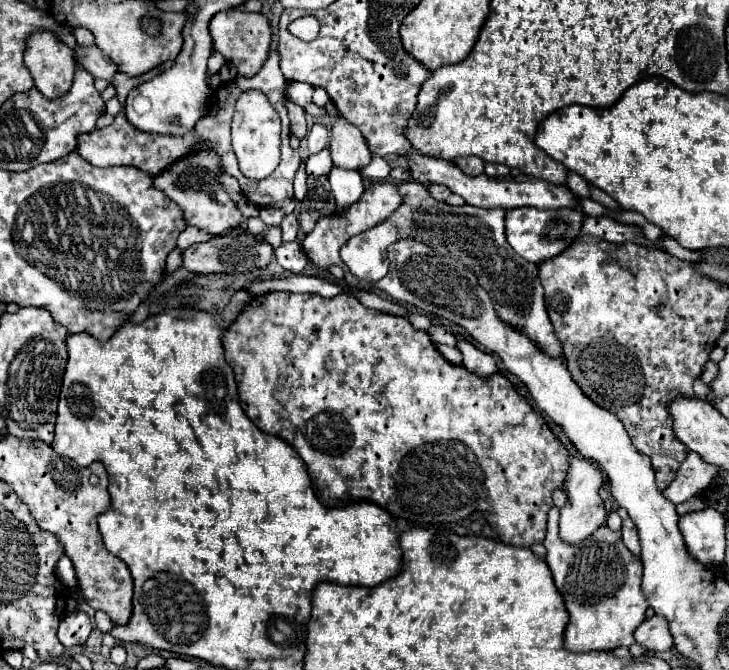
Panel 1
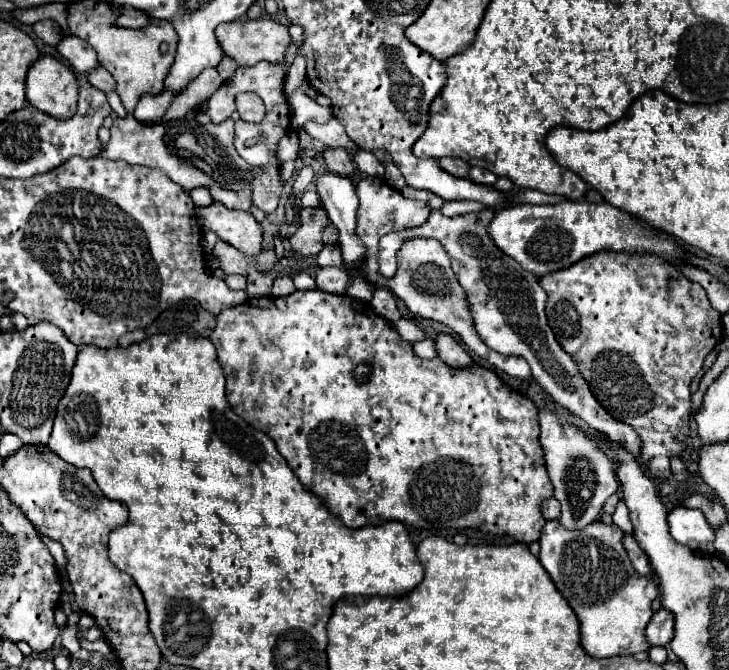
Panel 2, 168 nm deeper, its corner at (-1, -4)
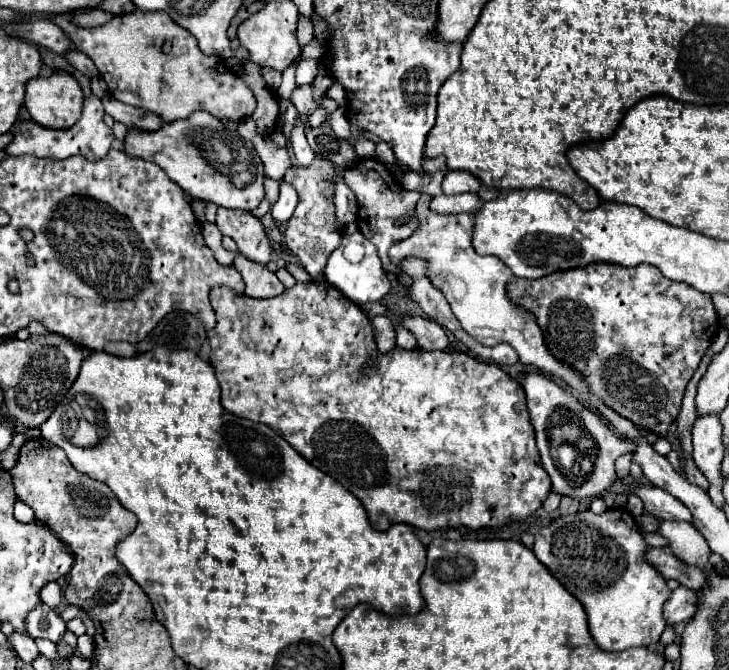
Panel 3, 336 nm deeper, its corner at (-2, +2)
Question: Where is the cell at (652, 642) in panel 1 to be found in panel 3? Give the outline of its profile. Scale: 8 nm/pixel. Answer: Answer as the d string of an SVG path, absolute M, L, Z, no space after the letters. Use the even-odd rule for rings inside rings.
M679 586L677 590L673 590L671 598L665 602L665 608L663 608L665 624L667 626L677 626L677 624L687 622L689 618L693 618L695 604L697 604L695 592L689 590L689 588Z

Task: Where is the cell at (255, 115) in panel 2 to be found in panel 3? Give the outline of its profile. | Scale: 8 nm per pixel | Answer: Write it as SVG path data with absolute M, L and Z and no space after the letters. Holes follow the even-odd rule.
M135 10L97 28L73 24L73 14L57 14L53 22L71 36L77 50L95 62L113 98L155 112L163 122L187 118L195 110L209 110L215 118L241 120L251 116L257 106L249 86L241 80L235 84L235 74L225 68L223 60L201 54L197 40L165 12ZM165 42L171 44L169 52L163 52Z

